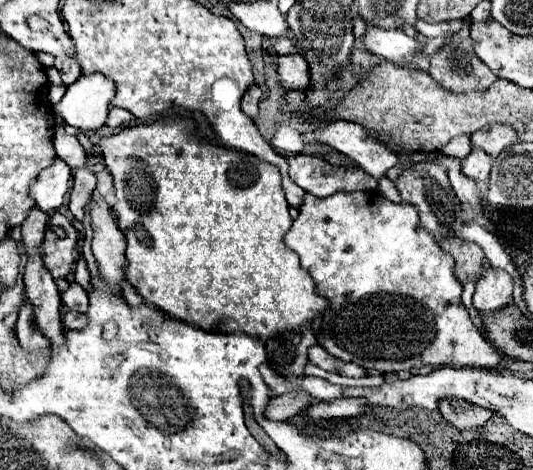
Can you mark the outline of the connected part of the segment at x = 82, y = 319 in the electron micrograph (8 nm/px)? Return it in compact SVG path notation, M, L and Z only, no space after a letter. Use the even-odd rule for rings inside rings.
M68 311L62 319L66 329L82 329L82 325L86 325L86 315L76 313L76 311Z

